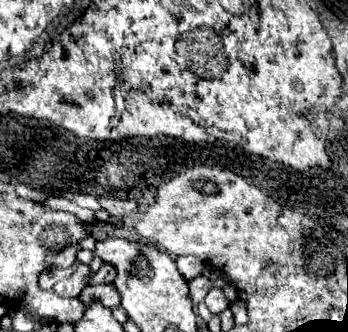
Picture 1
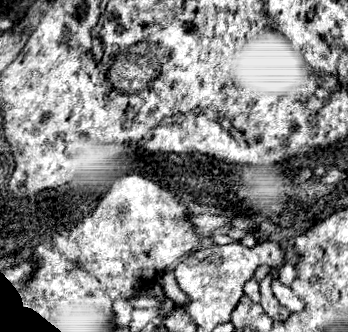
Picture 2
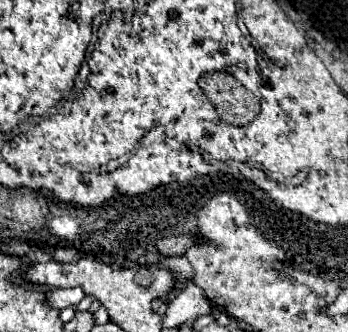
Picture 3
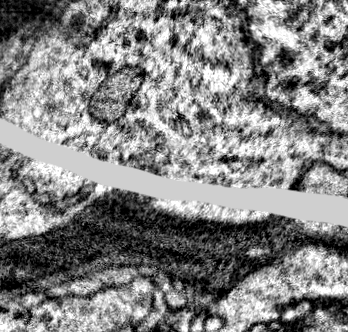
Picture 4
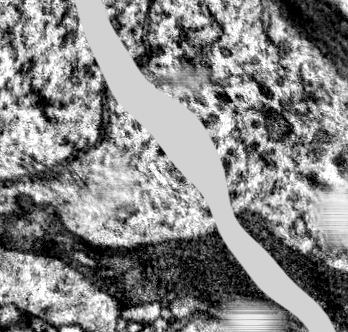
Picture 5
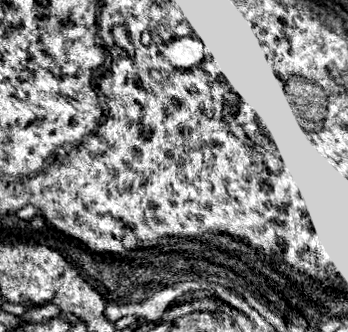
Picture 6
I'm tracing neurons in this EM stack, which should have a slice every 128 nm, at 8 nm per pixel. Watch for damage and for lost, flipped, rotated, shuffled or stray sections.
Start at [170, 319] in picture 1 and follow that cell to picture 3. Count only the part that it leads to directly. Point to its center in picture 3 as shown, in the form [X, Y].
[128, 294]

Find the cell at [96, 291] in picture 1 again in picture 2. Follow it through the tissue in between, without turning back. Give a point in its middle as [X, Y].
[247, 313]

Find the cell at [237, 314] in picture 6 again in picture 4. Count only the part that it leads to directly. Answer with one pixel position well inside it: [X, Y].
[61, 331]

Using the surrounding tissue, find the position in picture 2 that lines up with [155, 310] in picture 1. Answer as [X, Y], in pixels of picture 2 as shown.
[195, 314]

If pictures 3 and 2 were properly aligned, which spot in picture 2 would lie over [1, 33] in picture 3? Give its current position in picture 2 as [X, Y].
[347, 8]

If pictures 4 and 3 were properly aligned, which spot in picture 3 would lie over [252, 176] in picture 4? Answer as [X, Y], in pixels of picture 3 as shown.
[99, 185]

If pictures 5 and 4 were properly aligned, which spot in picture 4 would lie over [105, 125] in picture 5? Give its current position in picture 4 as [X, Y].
[245, 87]

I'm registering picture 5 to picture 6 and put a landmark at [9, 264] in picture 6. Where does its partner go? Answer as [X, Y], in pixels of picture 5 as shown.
[14, 263]

